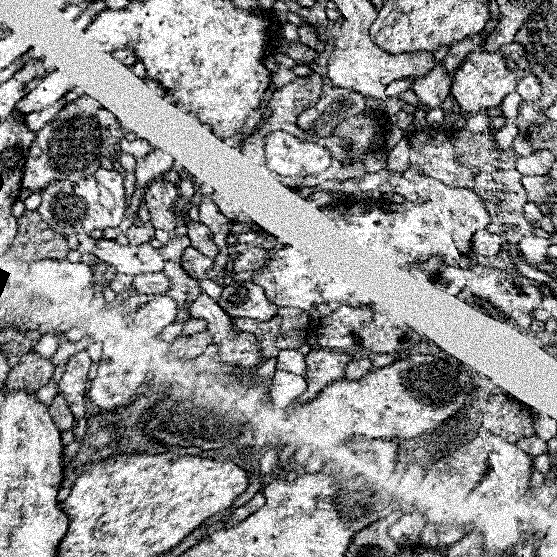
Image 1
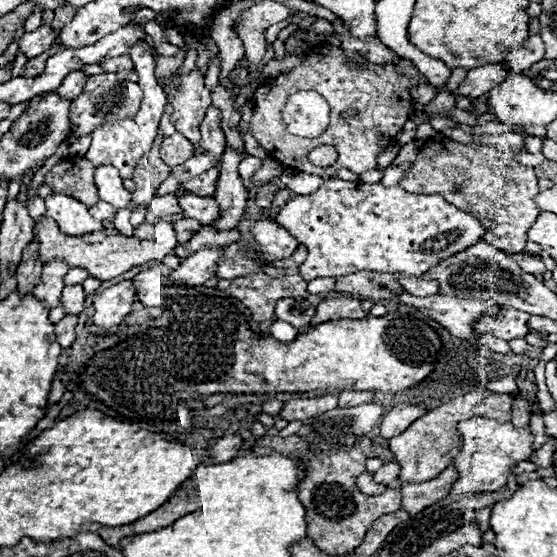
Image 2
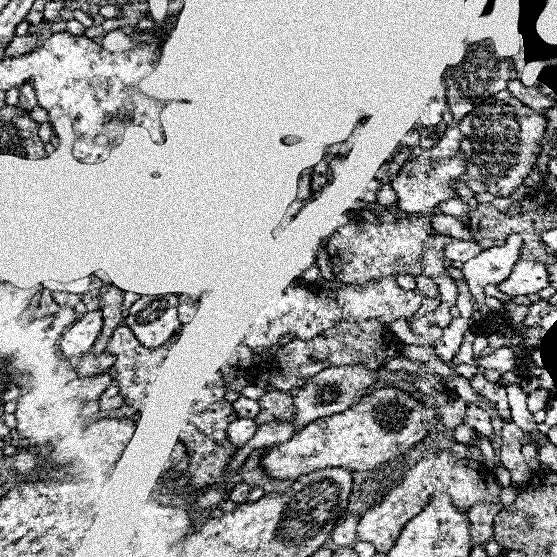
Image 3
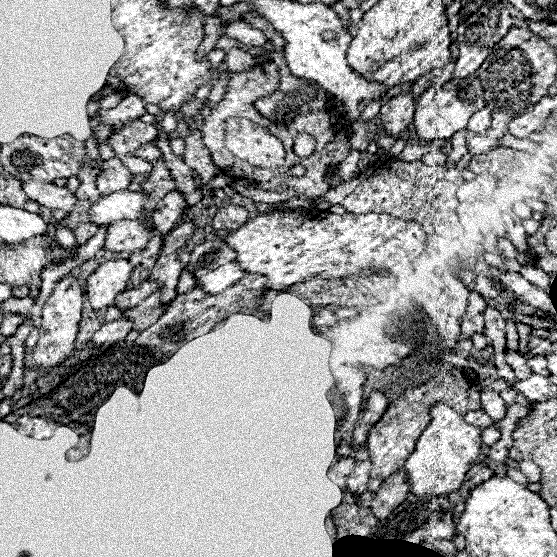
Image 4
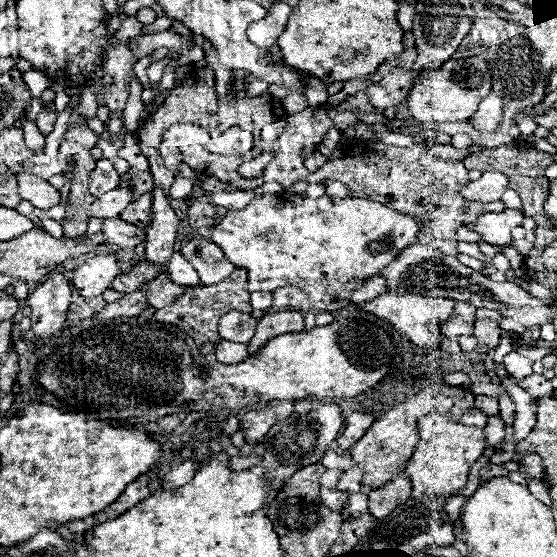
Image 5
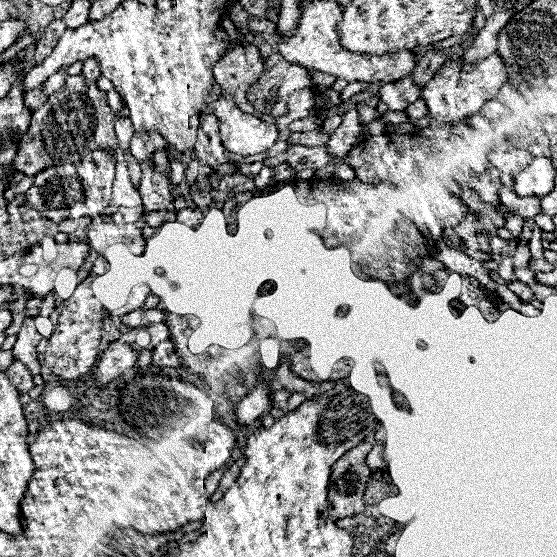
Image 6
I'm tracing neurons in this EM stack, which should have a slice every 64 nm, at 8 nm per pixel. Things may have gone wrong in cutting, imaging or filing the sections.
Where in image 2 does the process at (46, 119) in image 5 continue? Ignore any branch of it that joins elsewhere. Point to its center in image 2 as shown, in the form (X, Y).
(166, 65)

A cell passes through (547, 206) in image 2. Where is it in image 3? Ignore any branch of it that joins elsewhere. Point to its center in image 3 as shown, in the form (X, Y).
(461, 251)

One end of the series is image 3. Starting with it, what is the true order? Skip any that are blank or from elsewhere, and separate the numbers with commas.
3, 6, 1, 4, 5, 2

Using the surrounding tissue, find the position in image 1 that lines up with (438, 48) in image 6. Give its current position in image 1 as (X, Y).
(461, 46)

